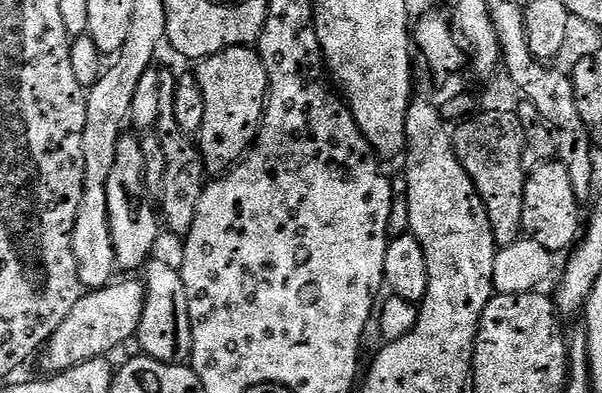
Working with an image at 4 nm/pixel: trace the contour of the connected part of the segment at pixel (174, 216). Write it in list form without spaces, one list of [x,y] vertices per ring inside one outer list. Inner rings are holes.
[[[160,75],[160,99],[158,100],[160,118],[156,125],[156,135],[162,144],[163,154],[167,158],[164,169],[164,198],[160,200],[160,206],[165,225],[170,226],[174,232],[186,234],[191,229],[194,216],[197,214],[197,206],[201,200],[202,192],[206,185],[206,167],[200,156],[197,145],[178,128],[178,120],[174,118],[174,92],[176,91],[177,75]]]

